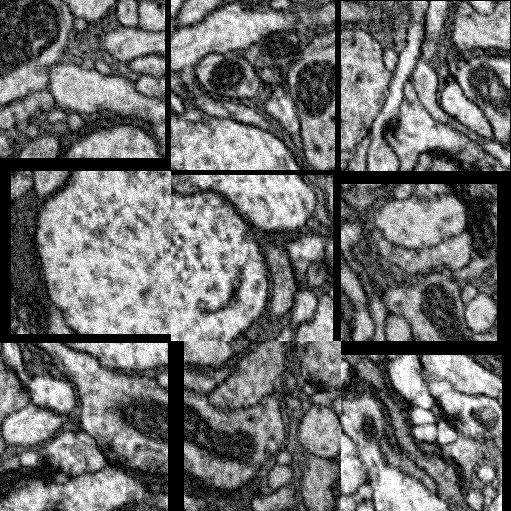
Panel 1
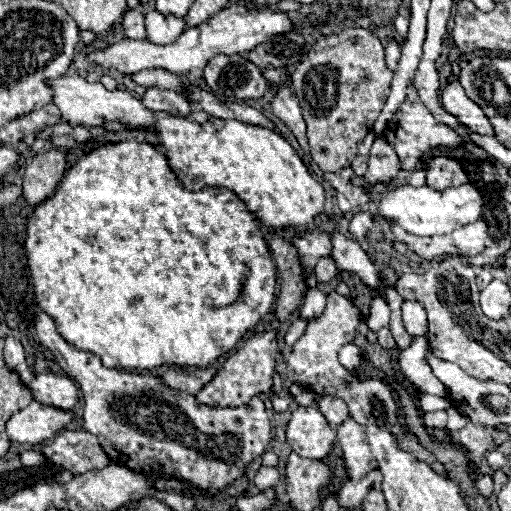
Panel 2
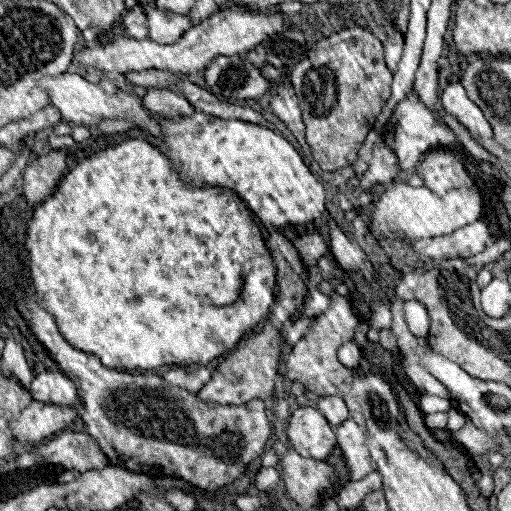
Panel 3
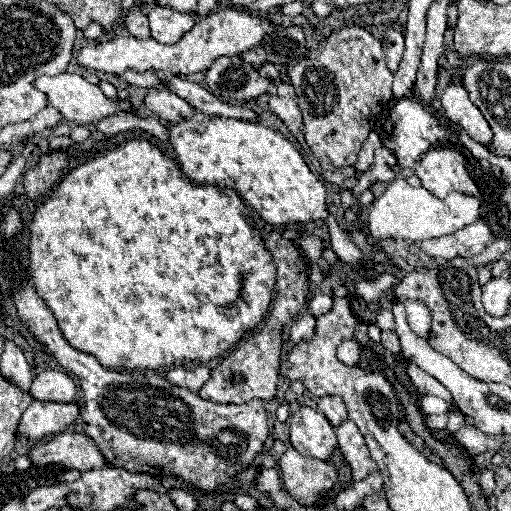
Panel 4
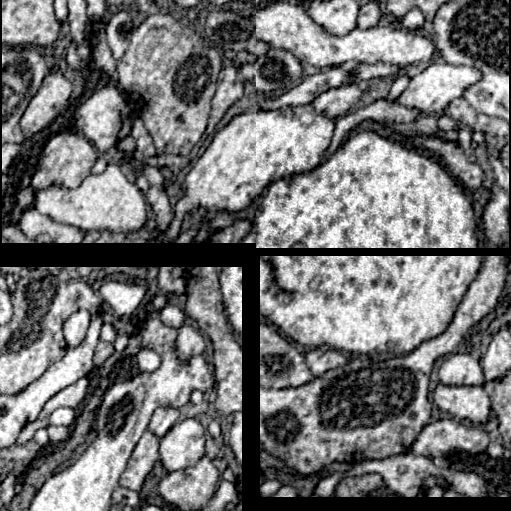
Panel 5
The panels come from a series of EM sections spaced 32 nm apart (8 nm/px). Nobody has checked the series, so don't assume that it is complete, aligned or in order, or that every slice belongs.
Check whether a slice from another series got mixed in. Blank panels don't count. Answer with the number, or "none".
none

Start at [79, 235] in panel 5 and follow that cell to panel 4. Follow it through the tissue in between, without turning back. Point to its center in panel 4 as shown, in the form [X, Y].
[464, 244]

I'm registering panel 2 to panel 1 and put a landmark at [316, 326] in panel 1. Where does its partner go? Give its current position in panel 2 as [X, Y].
[324, 322]

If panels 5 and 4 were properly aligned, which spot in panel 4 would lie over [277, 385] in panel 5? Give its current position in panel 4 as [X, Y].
[237, 399]

